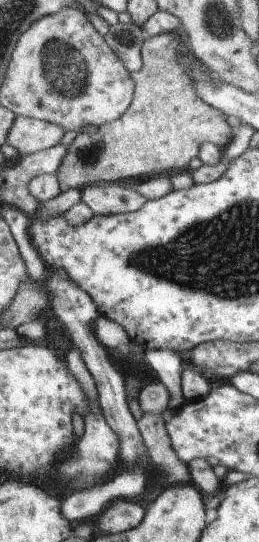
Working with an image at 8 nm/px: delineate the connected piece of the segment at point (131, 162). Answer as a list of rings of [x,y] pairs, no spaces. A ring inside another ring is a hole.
[[[174,32],[152,36],[142,48],[144,65],[140,71],[131,73],[135,81],[135,92],[132,105],[125,115],[113,123],[105,123],[94,134],[78,134],[69,145],[68,155],[64,158],[57,172],[62,192],[69,189],[83,189],[86,186],[119,182],[119,180],[135,180],[135,178],[151,178],[179,172],[189,168],[191,160],[199,156],[205,143],[213,143],[227,148],[234,139],[234,123],[228,114],[211,106],[196,91],[192,76],[180,63],[180,49],[184,42]]]

